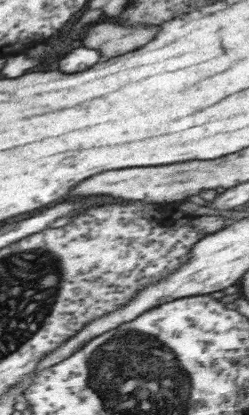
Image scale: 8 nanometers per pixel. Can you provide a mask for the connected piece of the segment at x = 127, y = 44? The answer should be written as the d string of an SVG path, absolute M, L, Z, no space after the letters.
M100 23L96 26L96 30L92 26L90 34L86 36L84 44L88 48L100 50L104 54L104 60L134 52L146 44L150 44L156 36L158 36L158 26L148 28L148 26L139 25L140 28L132 28L132 26L116 26L116 24Z

